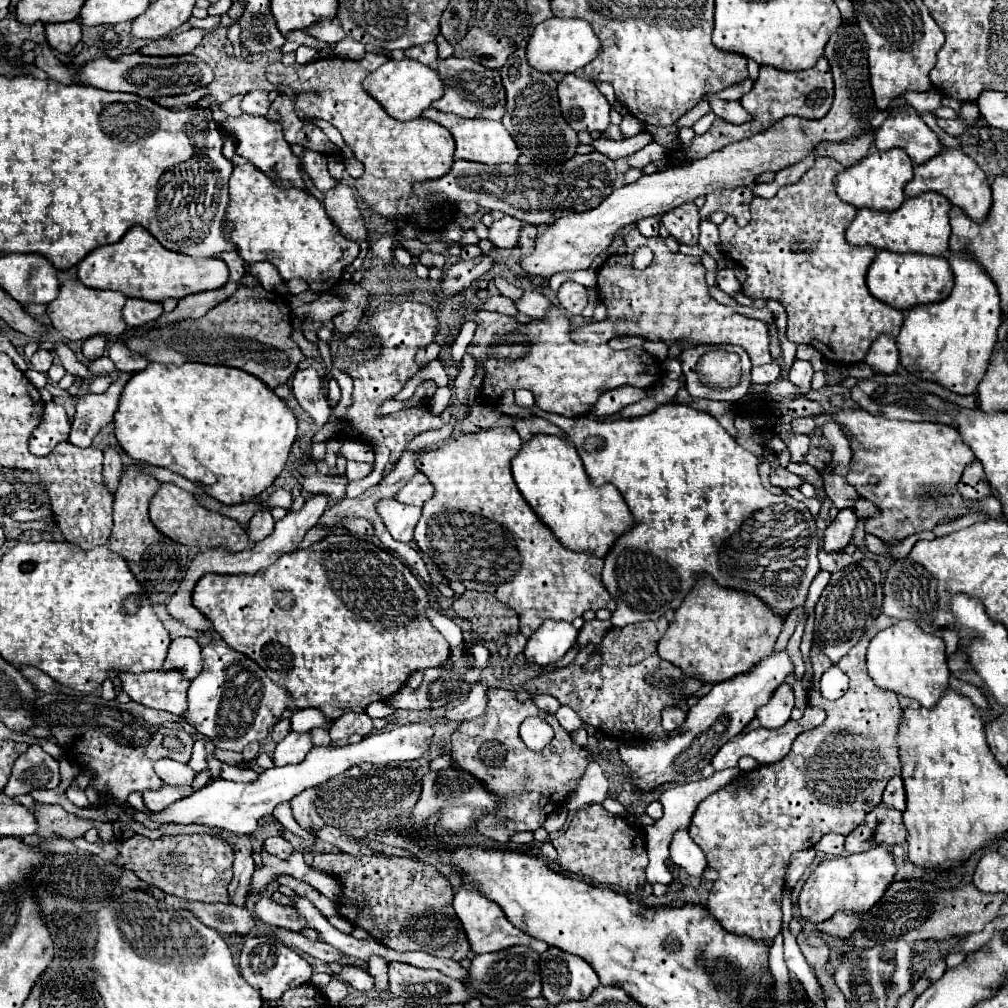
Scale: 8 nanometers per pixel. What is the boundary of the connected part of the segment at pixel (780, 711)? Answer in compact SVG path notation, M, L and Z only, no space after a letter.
M782 684L782 688L774 690L770 702L758 708L756 718L764 728L780 728L786 720L790 720L790 712L794 708L794 692L790 684Z

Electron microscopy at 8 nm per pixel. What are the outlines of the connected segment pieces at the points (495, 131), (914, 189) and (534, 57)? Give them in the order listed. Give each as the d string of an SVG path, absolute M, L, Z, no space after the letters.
M428 108L422 112L422 118L434 120L436 124L444 126L456 140L456 160L468 160L468 162L480 162L480 164L514 164L520 156L516 142L512 140L512 136L508 134L508 130L496 122L496 120L468 120L468 118L460 118L456 114L446 114L434 108Z
M946 148L942 154L928 160L926 164L914 166L914 178L906 184L904 194L910 198L910 196L920 196L924 192L936 192L946 196L952 206L962 208L972 220L986 220L986 212L990 212L992 204L992 194L986 182L986 174L970 156L954 148Z
M554 16L534 28L534 34L530 36L528 46L526 46L526 60L538 72L572 74L572 72L584 68L588 62L592 62L596 58L598 50L600 50L600 42L586 20Z

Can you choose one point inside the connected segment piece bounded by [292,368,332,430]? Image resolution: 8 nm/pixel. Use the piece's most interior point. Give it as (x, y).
(306, 386)

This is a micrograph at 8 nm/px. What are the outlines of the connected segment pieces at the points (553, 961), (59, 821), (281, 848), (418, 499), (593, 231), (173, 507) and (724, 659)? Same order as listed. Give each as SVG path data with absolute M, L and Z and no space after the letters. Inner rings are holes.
M548 948L542 954L540 974L542 996L550 1004L584 1000L600 986L594 968L586 960L558 948Z
M42 804L40 812L38 812L38 834L48 838L52 836L54 832L62 838L78 838L82 836L84 832L88 832L90 828L96 826L94 820L86 820L86 818L78 818L70 812L66 812L62 806L52 806L52 804Z
M282 836L266 838L266 840L264 840L264 846L266 846L266 850L268 850L270 854L278 856L280 860L288 860L288 858L292 856L292 852L294 852L292 844L290 844L286 838L282 838Z
M416 472L408 484L394 496L398 502L402 504L414 504L414 506L422 506L426 500L430 500L434 494L434 486L430 484L430 480L422 474Z
M850 18L850 20L842 20L842 26L830 36L828 44L826 44L826 60L830 62L830 68L832 68L832 74L834 74L834 102L832 102L832 108L830 112L820 118L820 120L804 120L804 118L794 118L794 116L788 116L788 118L782 118L780 122L776 122L770 130L762 132L762 134L756 134L752 138L746 138L742 142L734 142L730 146L724 146L722 150L706 156L706 158L700 158L700 160L694 160L694 162L688 162L688 164L682 164L682 166L674 166L674 168L668 168L664 172L656 172L652 176L642 176L638 182L634 184L626 184L622 188L616 188L598 208L594 210L588 210L588 212L582 212L582 214L568 214L560 220L556 220L554 224L546 226L538 226L538 240L536 240L536 248L534 248L534 254L530 256L524 256L522 258L522 268L532 276L544 276L544 278L550 278L558 272L570 272L570 270L588 270L590 264L594 262L594 258L604 252L614 236L618 232L622 232L626 226L632 226L636 224L638 220L644 220L644 218L658 218L662 216L662 212L670 212L682 204L688 204L688 202L694 202L698 196L708 196L710 192L716 192L716 190L722 190L722 188L738 188L738 186L750 186L754 184L754 180L762 174L762 172L778 172L786 166L792 166L792 164L798 164L800 160L804 160L818 142L842 142L842 140L850 140L854 134L864 134L864 132L874 132L876 128L880 128L880 124L886 120L886 112L878 110L874 106L874 100L872 100L872 88L870 88L870 78L868 78L868 58L866 58L866 38L864 38L864 32L860 30L858 26L858 20Z
M162 484L158 488L154 498L150 500L150 520L164 536L184 546L196 546L202 550L222 546L230 552L242 552L248 548L248 534L236 520L202 508L190 492L174 484Z
M706 576L676 610L676 618L658 642L658 656L682 668L686 676L700 678L702 684L718 684L742 672L750 672L758 660L770 656L782 622L784 620L756 596L722 588Z

